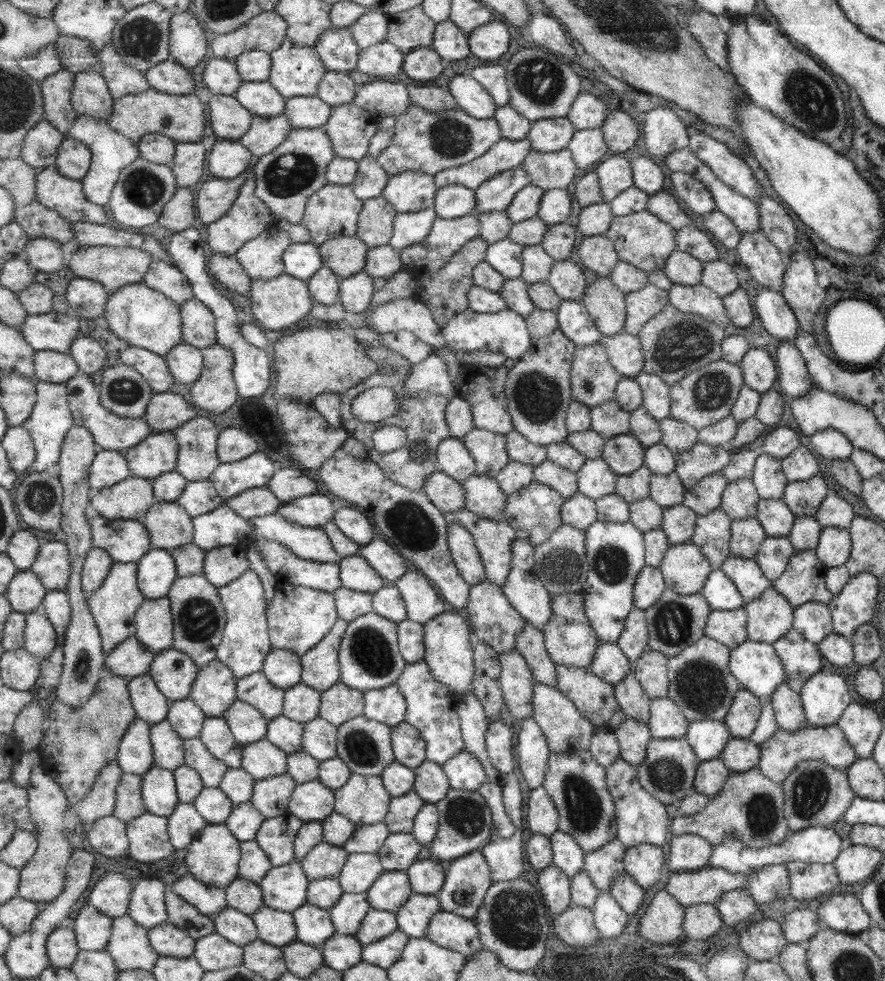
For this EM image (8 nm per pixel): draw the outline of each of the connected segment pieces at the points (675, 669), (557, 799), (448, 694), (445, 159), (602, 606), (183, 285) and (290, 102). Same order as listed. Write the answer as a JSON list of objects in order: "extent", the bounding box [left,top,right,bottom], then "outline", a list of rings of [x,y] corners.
[{"extent":[668,636,740,721],"outline":[[[703,636],[677,656],[669,657],[668,677],[670,689],[668,697],[680,706],[685,718],[695,720],[722,721],[727,716],[733,697],[740,690],[740,683],[729,674],[728,657],[731,649],[716,639]]]},{"extent":[544,750,618,853],"outline":[[[590,750],[552,752],[544,787],[560,813],[560,829],[576,838],[586,853],[599,850],[618,838],[616,802],[608,789],[608,770],[596,761]]]},{"extent":[396,660,465,765],"outline":[[[423,660],[408,663],[404,673],[399,677],[396,685],[400,687],[408,702],[406,720],[420,730],[427,742],[427,757],[431,762],[444,765],[451,758],[465,750],[464,732],[460,723],[460,714],[457,712],[460,696],[436,679],[430,666]]]},{"extent":[376,104,504,176],"outline":[[[413,104],[407,113],[395,120],[392,141],[376,158],[391,176],[408,170],[436,175],[442,170],[475,161],[504,137],[495,118],[477,119],[459,108],[433,113]]]},{"extent":[581,521,647,643],"outline":[[[595,521],[588,529],[586,544],[588,548],[588,583],[581,590],[585,599],[586,613],[592,622],[601,642],[617,643],[625,630],[628,616],[635,609],[635,585],[640,573],[647,567],[646,542],[644,531],[631,521]]]},{"extent":[143,259,195,306],"outline":[[[161,259],[152,262],[143,282],[160,290],[181,306],[184,302],[195,299],[192,282],[184,275],[184,271]]]},{"extent":[285,95,333,129],"outline":[[[319,95],[295,96],[287,98],[285,113],[294,128],[319,129],[323,128],[332,118],[333,107],[324,102]]]}]

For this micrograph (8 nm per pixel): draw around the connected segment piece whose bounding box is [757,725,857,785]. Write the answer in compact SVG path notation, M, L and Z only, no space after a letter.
M835 725L803 726L792 732L777 729L765 742L759 744L759 747L760 760L757 768L762 775L778 785L799 761L823 761L827 766L845 772L846 768L857 759L851 746L847 744L844 734Z

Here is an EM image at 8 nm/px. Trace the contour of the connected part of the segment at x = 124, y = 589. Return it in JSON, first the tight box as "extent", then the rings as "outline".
{"extent":[88,563,146,654],"outline":[[[116,563],[111,573],[105,579],[105,583],[99,590],[88,595],[88,603],[96,618],[97,626],[100,627],[104,641],[104,651],[108,654],[113,651],[121,642],[127,641],[129,637],[135,636],[137,632],[136,616],[137,611],[144,604],[146,596],[140,589],[138,582],[138,564]]]}

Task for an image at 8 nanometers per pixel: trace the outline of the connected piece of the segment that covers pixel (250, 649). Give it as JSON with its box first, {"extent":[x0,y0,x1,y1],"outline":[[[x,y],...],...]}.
{"extent":[218,569,274,681],"outline":[[[250,569],[237,581],[219,589],[227,610],[228,624],[218,648],[218,658],[234,672],[238,681],[250,674],[261,672],[264,669],[265,659],[274,649],[270,638],[270,624],[267,624],[268,614],[265,614],[265,608],[268,608],[266,588],[260,576]]]}

